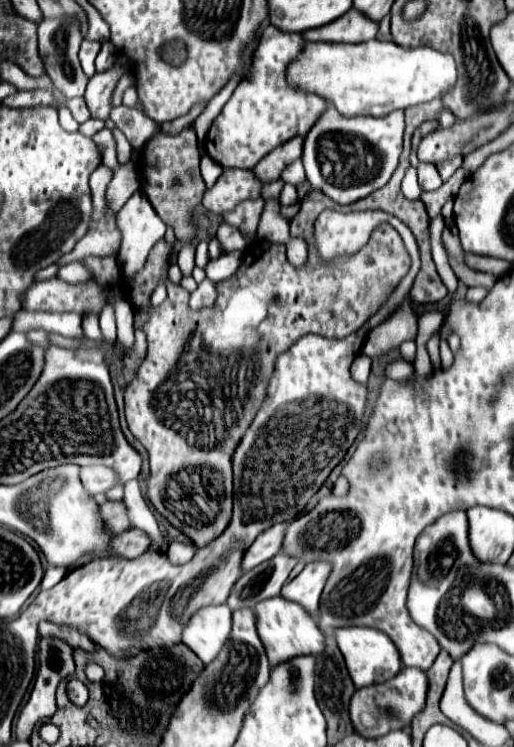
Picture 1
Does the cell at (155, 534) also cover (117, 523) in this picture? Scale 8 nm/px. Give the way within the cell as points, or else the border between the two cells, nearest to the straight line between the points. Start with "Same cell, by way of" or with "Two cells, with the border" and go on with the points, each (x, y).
Two cells, with the border (121, 501), (126, 506), (127, 516), (129, 522), (131, 523), (131, 528)

